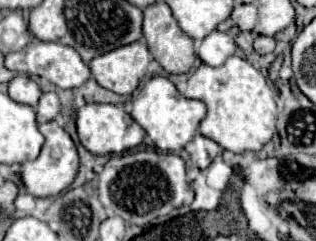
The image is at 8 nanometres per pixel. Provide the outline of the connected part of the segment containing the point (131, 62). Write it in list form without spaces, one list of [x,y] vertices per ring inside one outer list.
[[[133,42],[105,52],[89,62],[91,76],[115,94],[131,94],[147,74],[151,52],[145,42]]]

